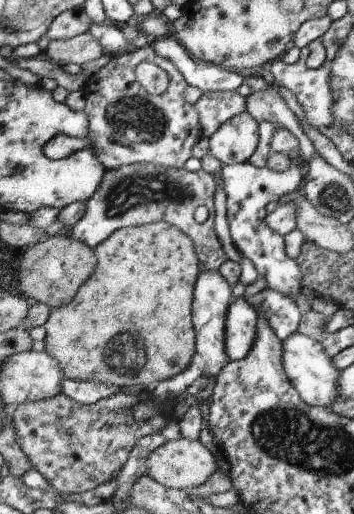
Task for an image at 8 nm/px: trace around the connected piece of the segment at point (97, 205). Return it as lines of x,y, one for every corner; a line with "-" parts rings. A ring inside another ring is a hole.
144,163
107,170
98,190
86,201
85,213
71,229
71,235
90,248
95,248
119,228
167,222
194,240
203,268
218,270
227,257
214,230
216,186
213,178
203,169
189,172
185,168
166,168
-
199,205
208,209
208,218
202,224
197,224
193,219
193,213

